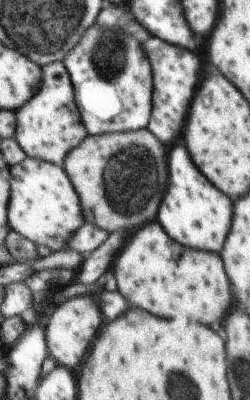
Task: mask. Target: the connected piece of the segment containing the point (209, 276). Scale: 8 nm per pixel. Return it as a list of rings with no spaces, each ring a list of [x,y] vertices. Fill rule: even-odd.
[[[157,221],[145,224],[127,243],[127,249],[118,251],[113,259],[111,270],[117,278],[117,292],[128,301],[130,307],[141,307],[153,313],[155,317],[167,319],[179,331],[181,329],[189,331],[197,325],[205,325],[211,329],[211,323],[221,321],[221,317],[231,307],[229,279],[223,271],[220,253],[191,249],[173,241]]]

